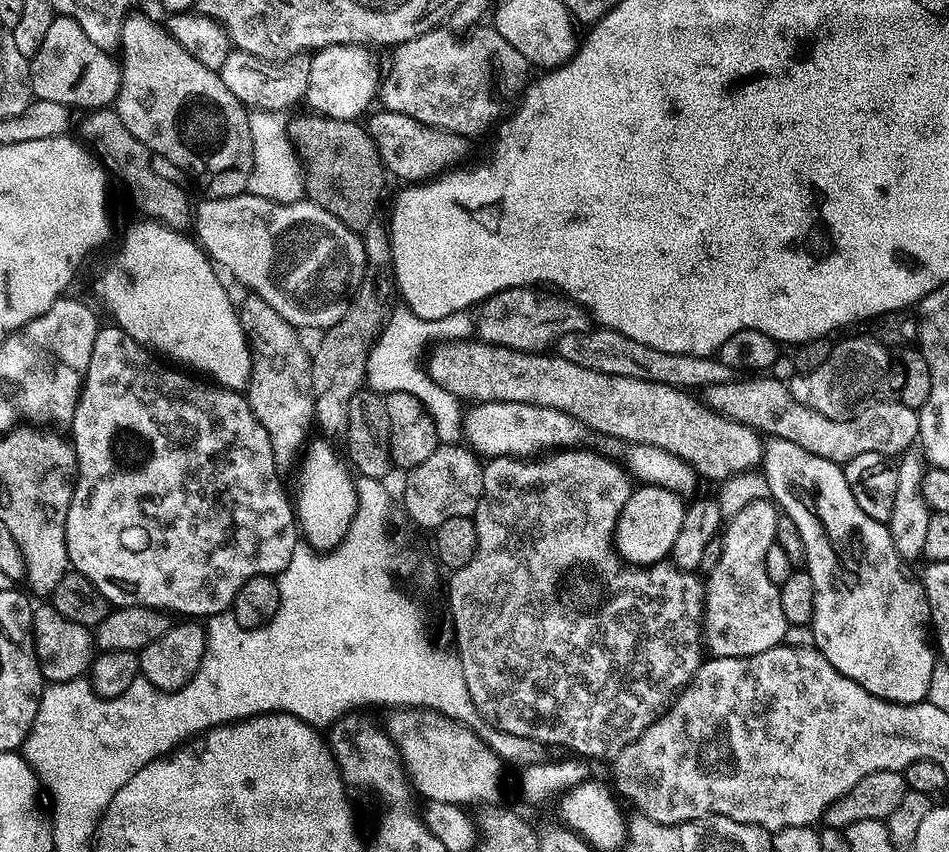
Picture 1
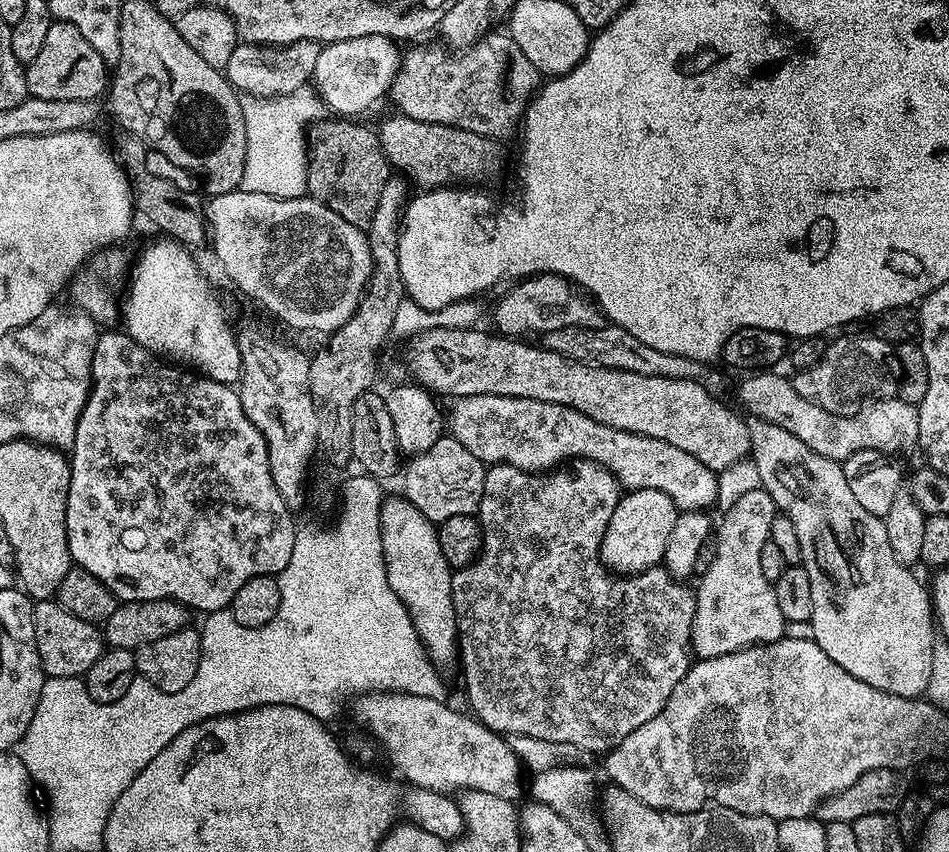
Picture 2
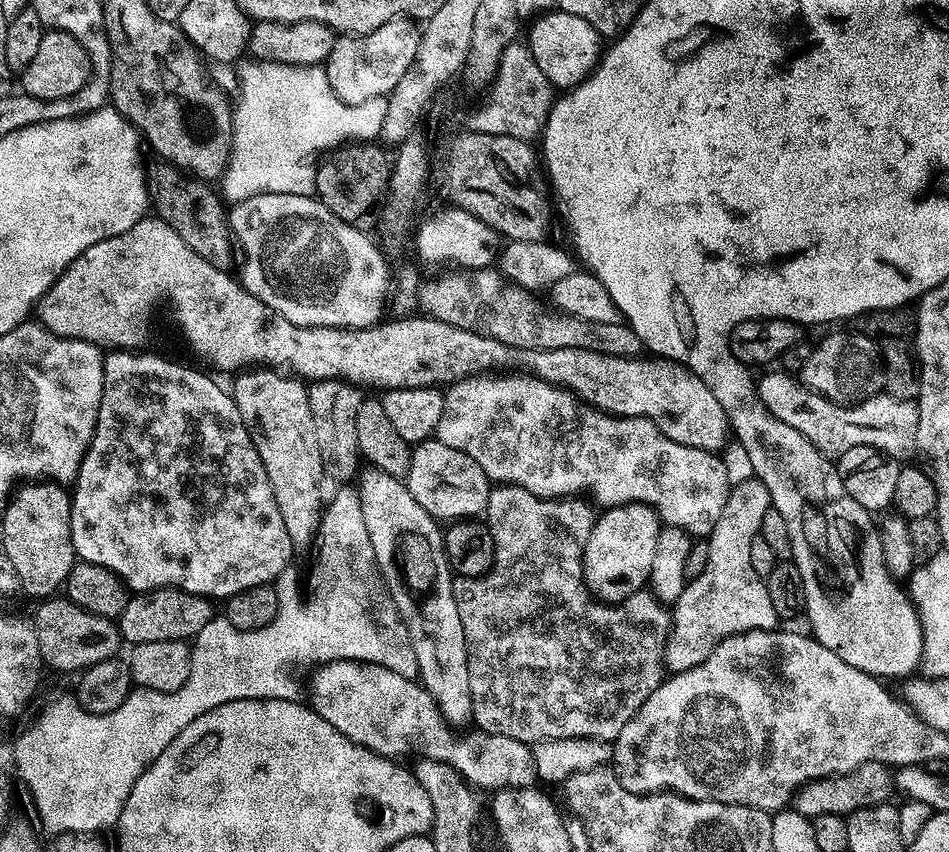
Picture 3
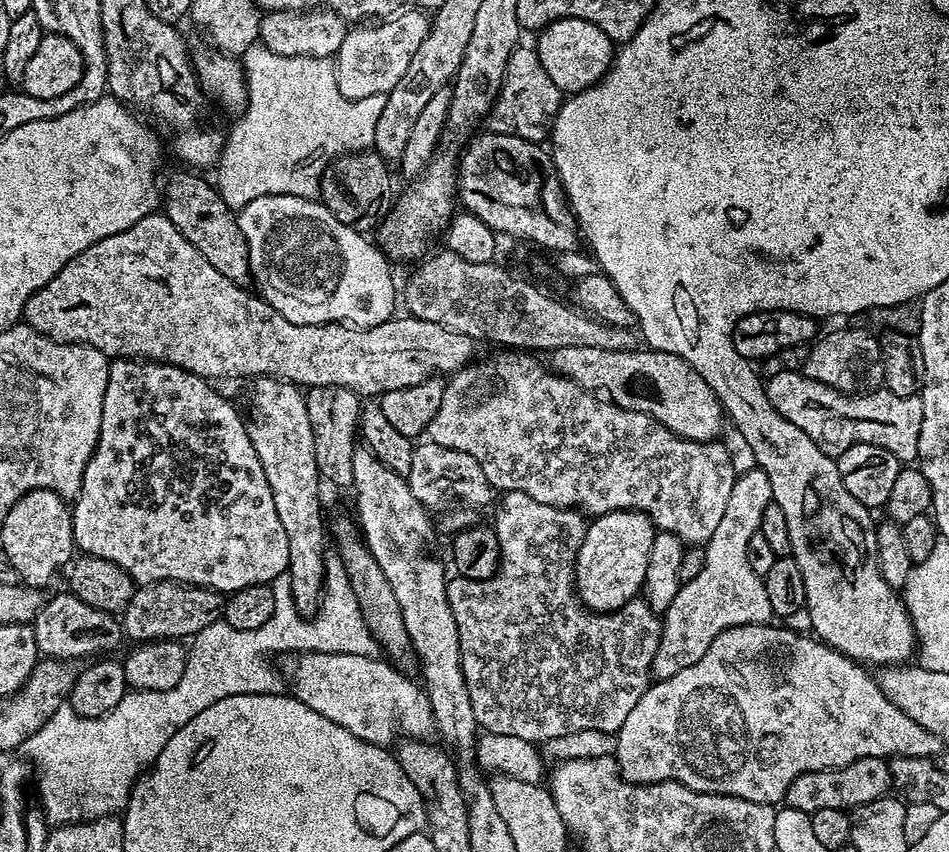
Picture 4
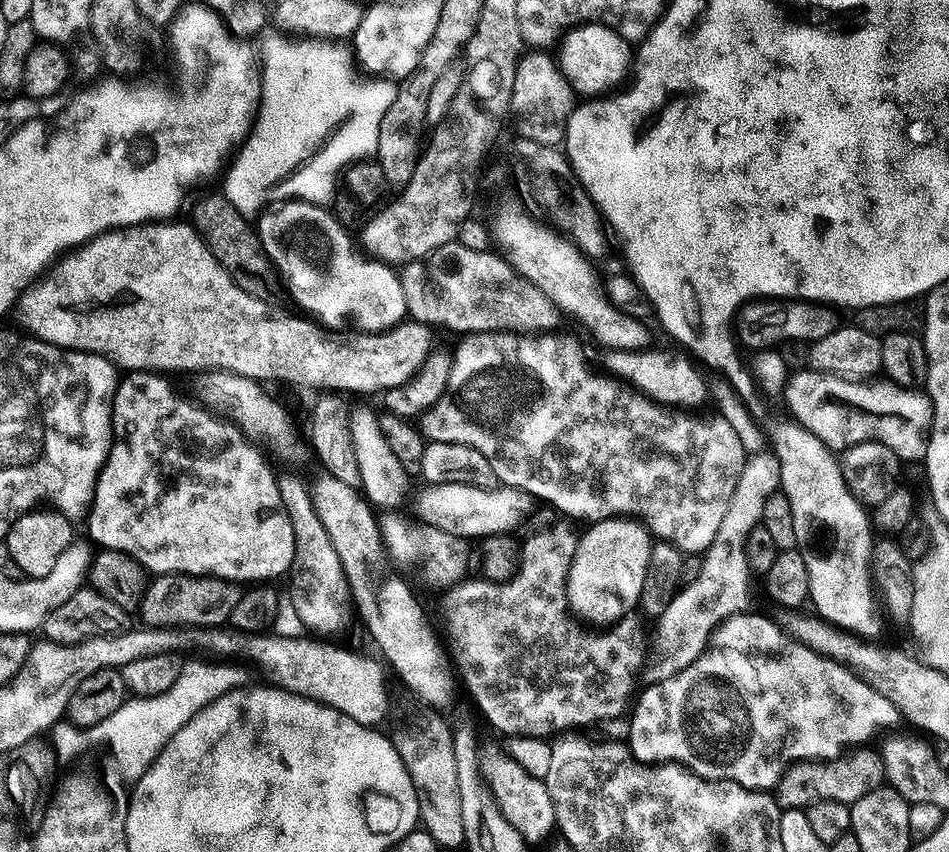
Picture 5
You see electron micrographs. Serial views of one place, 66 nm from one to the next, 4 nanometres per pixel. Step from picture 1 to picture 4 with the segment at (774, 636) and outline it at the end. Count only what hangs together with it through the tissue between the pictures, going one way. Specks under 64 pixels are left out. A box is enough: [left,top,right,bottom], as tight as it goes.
[660,467,773,669]

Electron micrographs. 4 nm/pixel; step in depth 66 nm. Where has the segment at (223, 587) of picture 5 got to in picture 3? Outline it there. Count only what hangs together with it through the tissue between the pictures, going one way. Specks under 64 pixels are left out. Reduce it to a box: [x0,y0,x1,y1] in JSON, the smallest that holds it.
[118,588,214,646]

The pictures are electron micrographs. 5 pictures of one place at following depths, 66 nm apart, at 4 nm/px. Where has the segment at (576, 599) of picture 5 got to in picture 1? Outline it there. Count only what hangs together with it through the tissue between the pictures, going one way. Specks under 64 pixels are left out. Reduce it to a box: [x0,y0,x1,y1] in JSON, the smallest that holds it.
[616,484,686,566]

